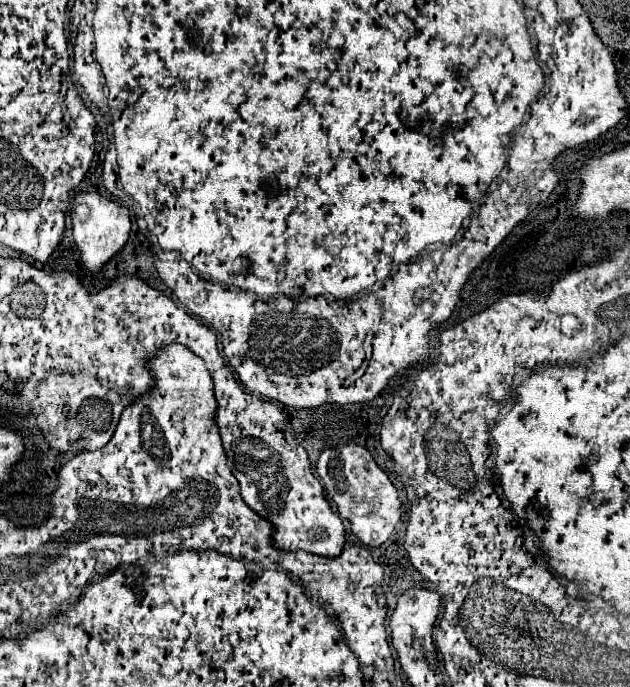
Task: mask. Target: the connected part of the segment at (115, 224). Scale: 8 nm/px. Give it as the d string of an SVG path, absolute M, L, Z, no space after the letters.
M79 191L75 195L73 205L71 205L71 221L73 221L73 237L81 251L83 265L91 273L97 273L117 251L121 251L121 247L129 239L131 221L129 221L127 207L95 191Z

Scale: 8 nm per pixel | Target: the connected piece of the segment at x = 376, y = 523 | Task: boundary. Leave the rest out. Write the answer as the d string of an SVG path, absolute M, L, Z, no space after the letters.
M350 443L337 449L325 449L319 457L317 473L329 497L337 505L339 515L351 523L353 535L369 547L383 545L401 519L401 501L389 477L375 465L371 453L362 445Z

